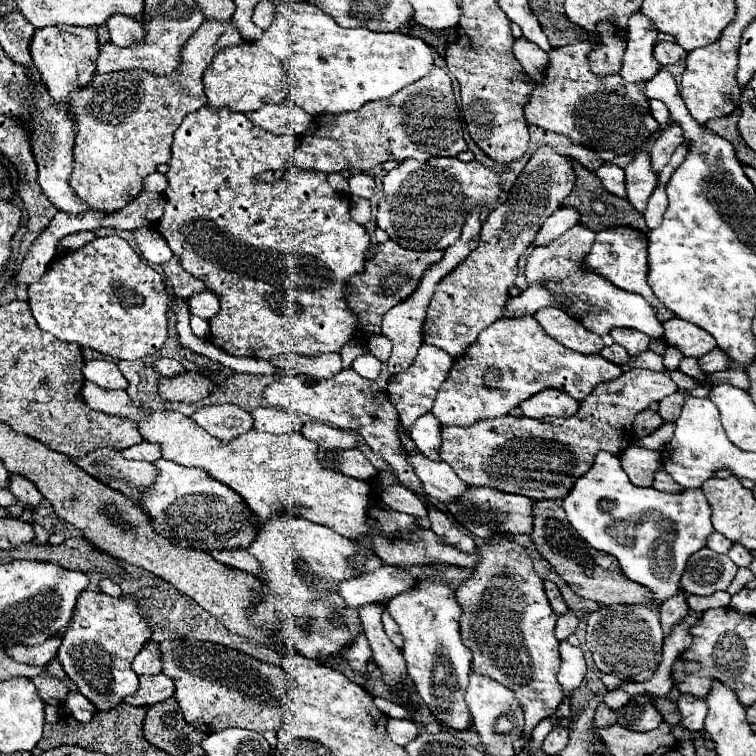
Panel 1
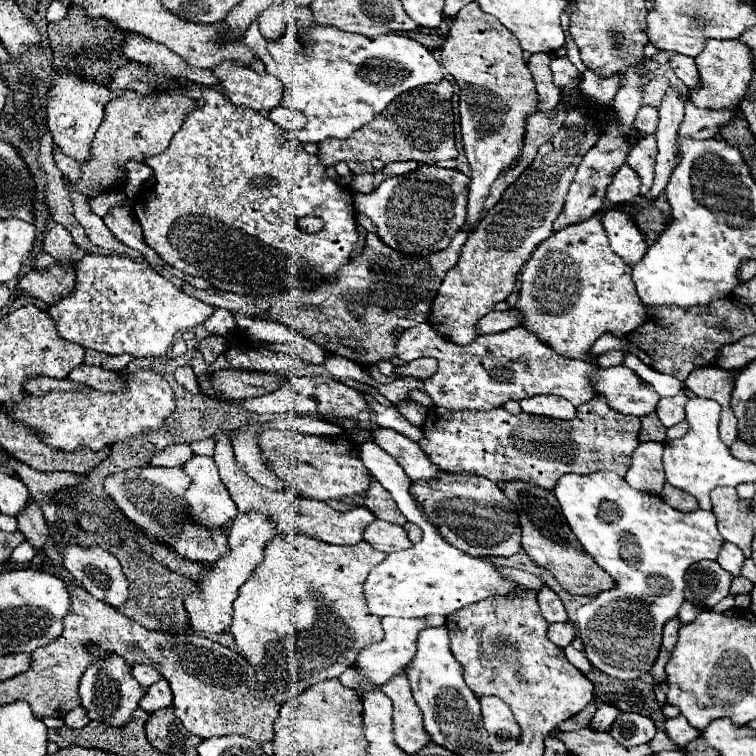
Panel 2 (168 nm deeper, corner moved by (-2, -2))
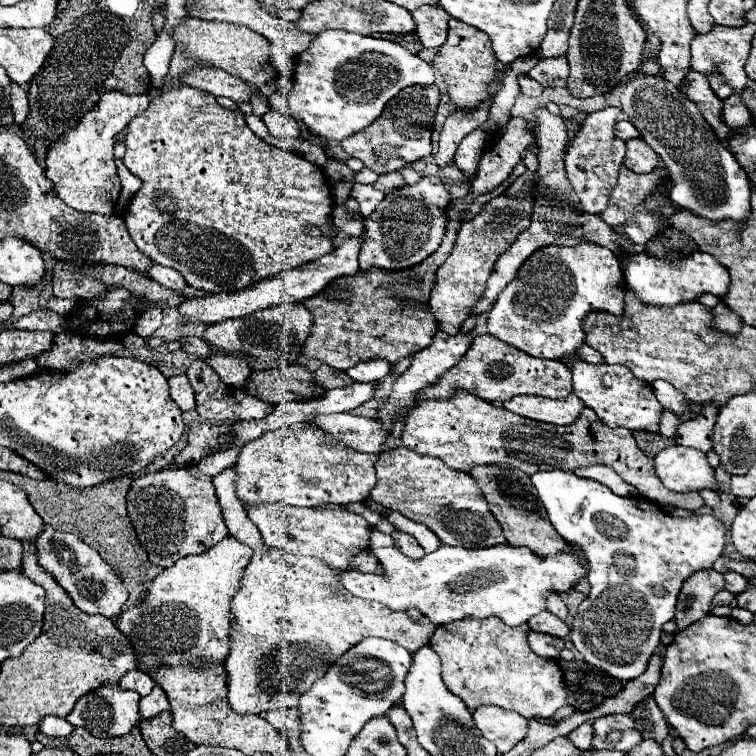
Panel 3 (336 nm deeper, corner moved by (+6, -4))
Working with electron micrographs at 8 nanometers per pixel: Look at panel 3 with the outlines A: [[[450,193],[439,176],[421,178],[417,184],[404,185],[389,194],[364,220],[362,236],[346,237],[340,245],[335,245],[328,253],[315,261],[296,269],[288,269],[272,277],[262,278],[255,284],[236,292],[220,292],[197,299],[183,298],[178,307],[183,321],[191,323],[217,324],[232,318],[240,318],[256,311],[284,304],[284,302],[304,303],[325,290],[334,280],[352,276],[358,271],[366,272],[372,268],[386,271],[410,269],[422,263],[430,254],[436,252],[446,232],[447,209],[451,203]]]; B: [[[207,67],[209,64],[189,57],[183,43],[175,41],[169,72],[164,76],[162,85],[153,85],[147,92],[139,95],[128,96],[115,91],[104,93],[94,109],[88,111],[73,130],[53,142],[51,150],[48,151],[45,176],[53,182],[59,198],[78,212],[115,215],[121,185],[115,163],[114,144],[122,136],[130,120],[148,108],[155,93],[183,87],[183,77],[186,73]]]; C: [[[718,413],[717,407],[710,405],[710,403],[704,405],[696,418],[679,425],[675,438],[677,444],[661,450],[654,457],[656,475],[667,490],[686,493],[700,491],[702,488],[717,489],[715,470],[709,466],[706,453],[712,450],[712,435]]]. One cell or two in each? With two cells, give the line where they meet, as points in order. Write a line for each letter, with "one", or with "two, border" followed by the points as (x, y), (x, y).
A: two, border (362, 236), (358, 252), (359, 270)
B: one
C: two, border (677, 444), (693, 446), (705, 453)

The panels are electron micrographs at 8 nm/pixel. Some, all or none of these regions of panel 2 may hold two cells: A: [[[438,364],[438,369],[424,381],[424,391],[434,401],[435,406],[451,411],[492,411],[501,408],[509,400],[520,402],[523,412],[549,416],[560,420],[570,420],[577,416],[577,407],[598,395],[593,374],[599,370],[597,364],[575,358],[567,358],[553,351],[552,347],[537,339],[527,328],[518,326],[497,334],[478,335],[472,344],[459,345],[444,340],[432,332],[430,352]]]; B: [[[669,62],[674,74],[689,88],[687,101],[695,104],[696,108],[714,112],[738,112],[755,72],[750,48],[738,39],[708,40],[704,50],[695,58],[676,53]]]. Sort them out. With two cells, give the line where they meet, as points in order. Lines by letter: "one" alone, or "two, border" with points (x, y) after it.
A: two, border (518, 401), (532, 395), (552, 394), (564, 397), (577, 406)
B: two, border (695, 58), (698, 83), (695, 87), (689, 89)

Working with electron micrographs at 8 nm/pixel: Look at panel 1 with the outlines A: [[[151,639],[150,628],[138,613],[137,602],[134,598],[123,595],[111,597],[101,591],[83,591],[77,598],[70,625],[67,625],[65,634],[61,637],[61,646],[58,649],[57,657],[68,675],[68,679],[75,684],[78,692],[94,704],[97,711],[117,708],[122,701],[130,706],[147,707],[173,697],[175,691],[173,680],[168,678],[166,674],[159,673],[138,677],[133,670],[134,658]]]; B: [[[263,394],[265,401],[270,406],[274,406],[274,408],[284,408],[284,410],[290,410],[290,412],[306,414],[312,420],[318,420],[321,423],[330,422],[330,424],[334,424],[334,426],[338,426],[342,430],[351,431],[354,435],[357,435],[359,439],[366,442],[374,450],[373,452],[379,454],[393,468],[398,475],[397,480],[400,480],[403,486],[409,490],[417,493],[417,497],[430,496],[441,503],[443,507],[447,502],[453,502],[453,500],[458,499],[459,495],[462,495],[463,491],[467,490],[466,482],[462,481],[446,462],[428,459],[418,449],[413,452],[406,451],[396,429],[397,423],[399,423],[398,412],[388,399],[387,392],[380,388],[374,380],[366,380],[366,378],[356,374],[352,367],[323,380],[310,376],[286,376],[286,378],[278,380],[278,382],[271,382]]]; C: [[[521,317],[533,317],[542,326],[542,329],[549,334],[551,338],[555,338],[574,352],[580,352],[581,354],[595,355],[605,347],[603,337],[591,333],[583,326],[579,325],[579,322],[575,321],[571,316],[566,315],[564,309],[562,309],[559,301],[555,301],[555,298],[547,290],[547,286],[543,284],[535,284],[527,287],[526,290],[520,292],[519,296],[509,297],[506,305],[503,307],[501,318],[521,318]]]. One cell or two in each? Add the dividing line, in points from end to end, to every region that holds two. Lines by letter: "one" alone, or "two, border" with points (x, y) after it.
A: two, border (139, 677), (137, 690), (122, 700)
B: two, border (406, 451), (406, 462), (418, 478), (424, 495)
C: two, border (561, 308), (553, 306), (542, 307), (533, 317)

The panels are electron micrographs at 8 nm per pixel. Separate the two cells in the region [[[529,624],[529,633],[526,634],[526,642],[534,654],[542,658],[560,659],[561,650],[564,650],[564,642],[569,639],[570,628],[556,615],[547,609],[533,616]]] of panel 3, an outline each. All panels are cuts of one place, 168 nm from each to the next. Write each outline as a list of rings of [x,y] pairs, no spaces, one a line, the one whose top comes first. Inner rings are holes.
[[[547,609],[533,616],[527,623],[532,631],[543,632],[543,634],[555,636],[565,641],[569,639],[570,628],[563,620],[560,620],[556,615],[554,616],[553,613],[551,614]]]
[[[529,630],[529,633],[526,634],[526,642],[528,642],[534,654],[554,661],[560,659],[561,650],[565,649],[565,640],[532,630]]]

